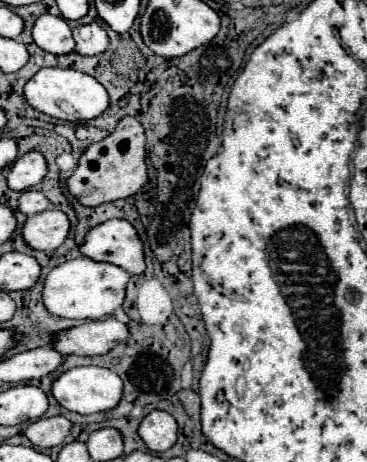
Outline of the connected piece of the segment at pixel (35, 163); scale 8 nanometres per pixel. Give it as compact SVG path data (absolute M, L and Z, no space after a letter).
M30 151L22 155L8 173L8 187L14 191L26 191L34 185L38 185L48 173L48 163L42 153Z

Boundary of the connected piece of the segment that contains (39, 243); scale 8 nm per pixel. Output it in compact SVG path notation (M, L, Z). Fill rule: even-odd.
M48 209L32 215L22 227L22 235L32 249L52 251L60 247L70 231L70 219L58 209Z

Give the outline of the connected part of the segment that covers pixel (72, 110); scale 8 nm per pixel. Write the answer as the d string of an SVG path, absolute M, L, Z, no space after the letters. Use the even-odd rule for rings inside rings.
M60 67L40 69L24 85L24 97L34 109L38 109L50 117L74 121L74 123L96 119L100 113L104 113L108 109L106 89L94 77L80 73L80 71L74 71L74 69L60 69Z

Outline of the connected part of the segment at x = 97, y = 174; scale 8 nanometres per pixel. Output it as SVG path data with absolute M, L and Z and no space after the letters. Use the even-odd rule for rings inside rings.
M124 117L106 139L90 145L82 153L78 169L68 179L68 191L82 205L98 207L102 203L134 195L146 181L148 181L148 167L146 167L144 127L136 117Z

